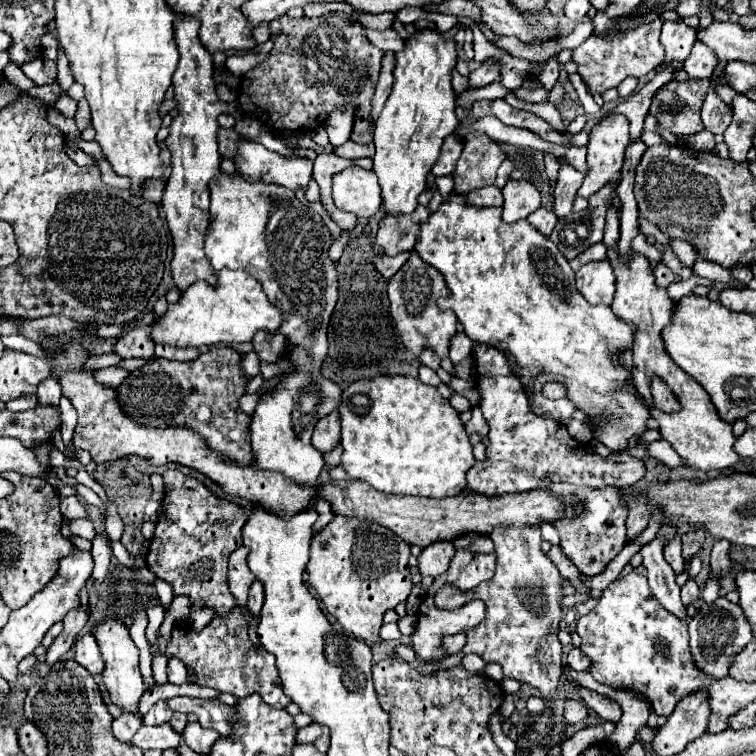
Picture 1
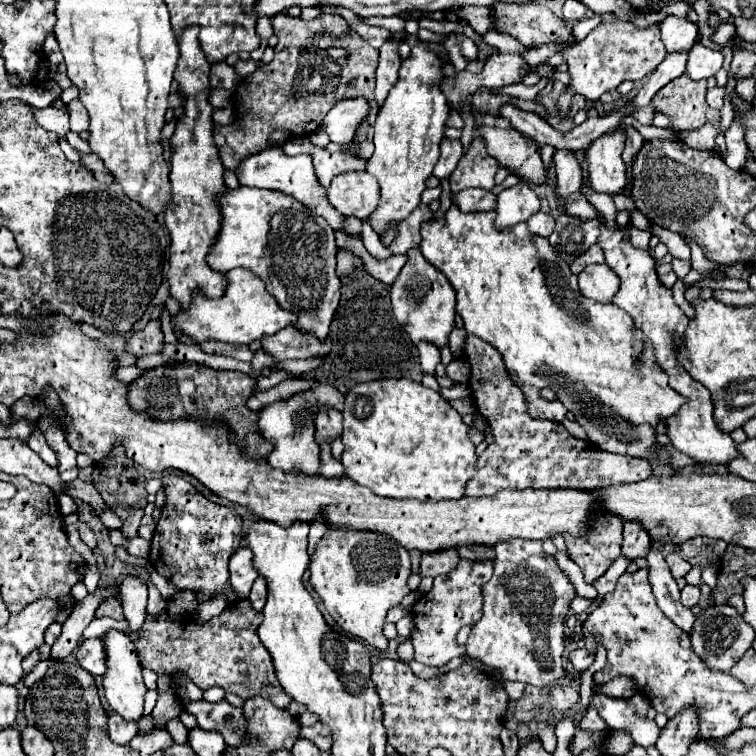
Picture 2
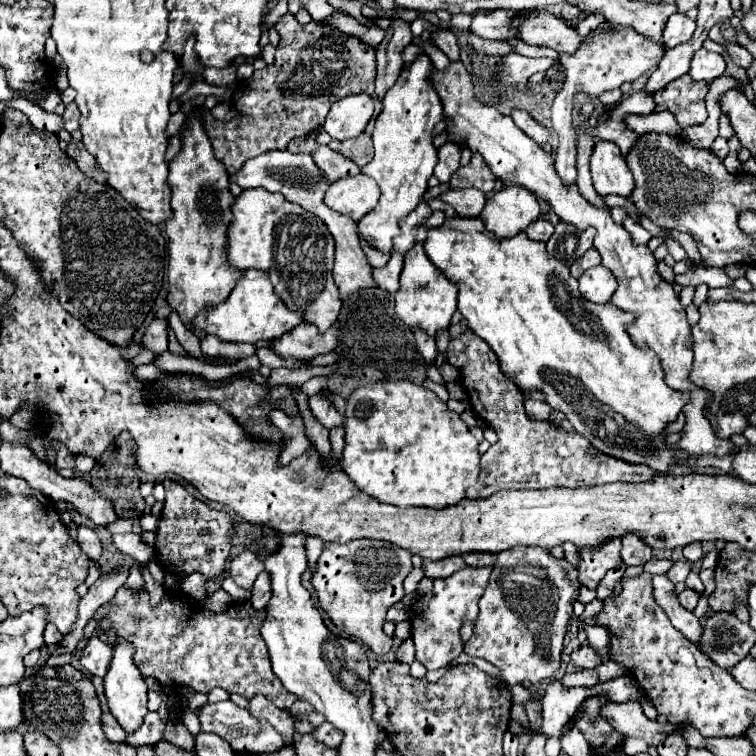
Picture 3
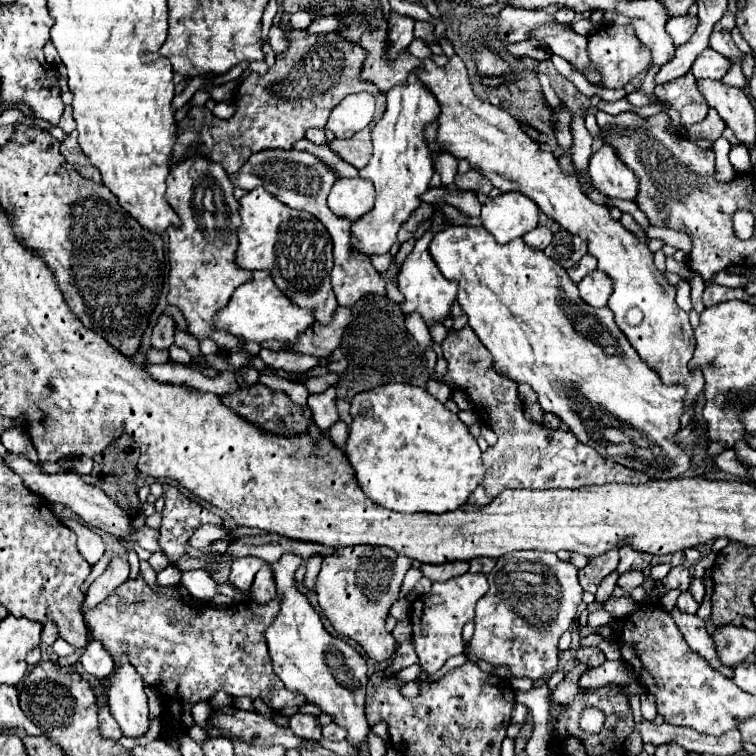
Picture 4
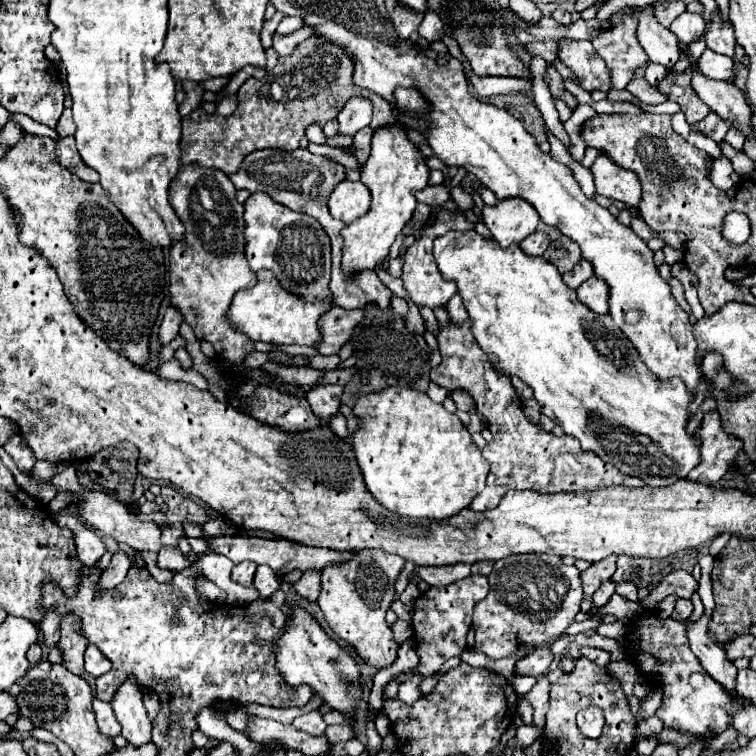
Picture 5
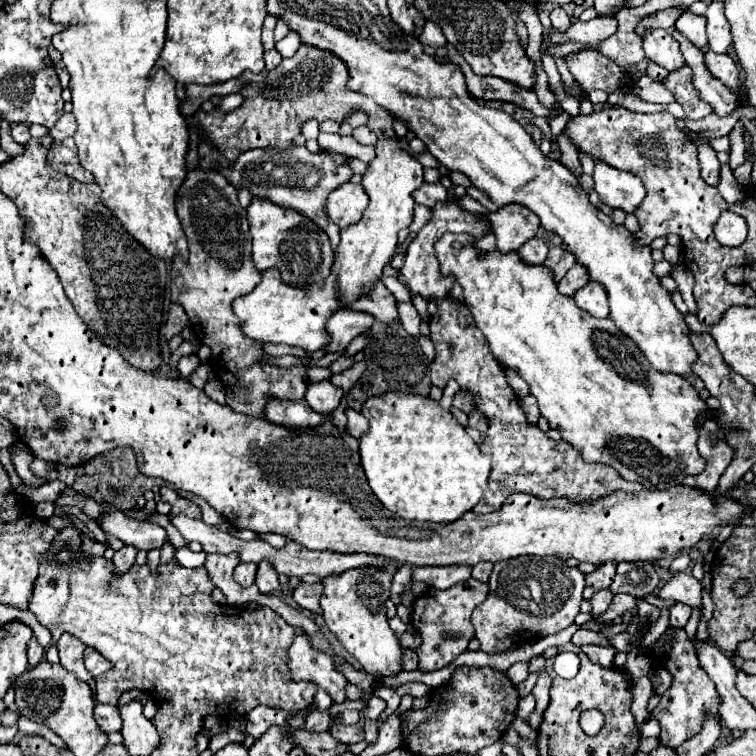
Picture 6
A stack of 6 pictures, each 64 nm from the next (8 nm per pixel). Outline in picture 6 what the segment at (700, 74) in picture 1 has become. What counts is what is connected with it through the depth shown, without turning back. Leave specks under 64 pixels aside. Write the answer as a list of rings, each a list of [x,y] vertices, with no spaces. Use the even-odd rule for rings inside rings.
[[[704,52],[704,62],[708,72],[722,80],[730,90],[740,92],[740,82],[738,82],[738,68],[736,62],[728,54],[716,54],[716,52]]]

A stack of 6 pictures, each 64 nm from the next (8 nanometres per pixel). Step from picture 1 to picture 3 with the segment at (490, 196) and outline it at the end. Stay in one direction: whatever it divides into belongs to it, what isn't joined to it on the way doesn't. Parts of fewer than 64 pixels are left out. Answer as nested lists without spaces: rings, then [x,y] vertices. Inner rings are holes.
[[[448,190],[440,196],[440,200],[448,202],[460,216],[480,216],[484,204],[488,202],[486,194],[480,190]]]

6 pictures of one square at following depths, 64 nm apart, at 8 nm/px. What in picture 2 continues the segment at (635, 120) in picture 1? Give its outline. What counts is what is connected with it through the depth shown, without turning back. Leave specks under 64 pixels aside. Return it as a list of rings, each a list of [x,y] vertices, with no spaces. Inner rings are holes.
[[[672,52],[672,54],[668,54],[660,62],[660,66],[650,74],[648,82],[638,90],[638,94],[628,100],[628,104],[632,104],[634,108],[648,106],[650,100],[652,100],[652,96],[662,86],[666,86],[668,82],[672,82],[674,78],[678,78],[678,76],[684,74],[684,70],[686,70],[686,58],[688,58],[688,54],[684,54],[684,52]]]

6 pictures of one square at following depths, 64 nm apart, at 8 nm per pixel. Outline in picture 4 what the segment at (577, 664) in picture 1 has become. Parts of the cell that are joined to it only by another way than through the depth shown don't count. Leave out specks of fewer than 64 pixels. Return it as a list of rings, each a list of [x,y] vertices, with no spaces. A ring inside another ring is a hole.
[[[578,648],[576,650],[576,662],[584,662],[586,666],[594,668],[594,666],[600,666],[604,662],[604,654],[600,648]]]

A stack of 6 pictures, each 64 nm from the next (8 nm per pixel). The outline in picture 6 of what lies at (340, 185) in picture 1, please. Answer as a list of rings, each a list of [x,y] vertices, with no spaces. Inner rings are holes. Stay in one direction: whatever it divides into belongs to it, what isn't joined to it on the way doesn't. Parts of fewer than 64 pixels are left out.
[[[344,182],[326,200],[326,212],[330,220],[340,228],[356,224],[364,214],[366,206],[368,206],[368,194],[364,192],[362,184],[352,182]]]

